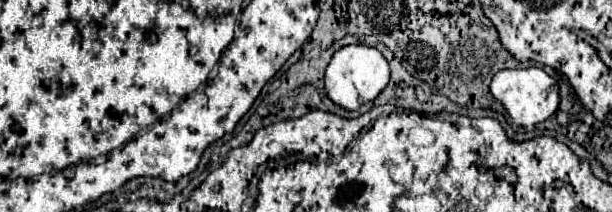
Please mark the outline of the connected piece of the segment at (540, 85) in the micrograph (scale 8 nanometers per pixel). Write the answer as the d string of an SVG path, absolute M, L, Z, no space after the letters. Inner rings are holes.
M538 66L514 68L514 70L506 68L506 70L496 72L496 76L490 82L490 92L508 110L508 114L512 116L512 122L518 124L518 126L524 126L528 130L532 130L534 124L544 122L546 118L550 118L556 112L558 102L560 102L558 80L552 78L550 74L546 74Z

